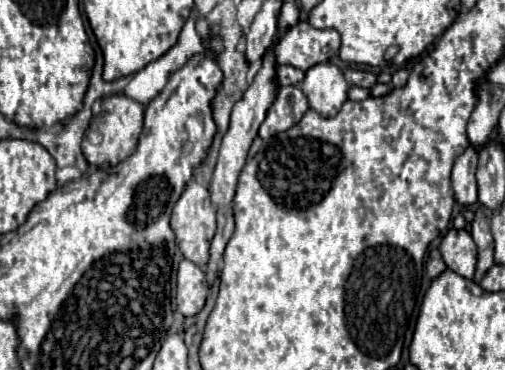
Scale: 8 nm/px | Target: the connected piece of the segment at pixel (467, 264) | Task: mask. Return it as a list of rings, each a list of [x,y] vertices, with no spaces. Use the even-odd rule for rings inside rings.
[[[450,228],[440,242],[440,252],[450,270],[462,274],[464,278],[474,278],[476,262],[478,262],[478,248],[472,240],[472,234],[462,228]]]

